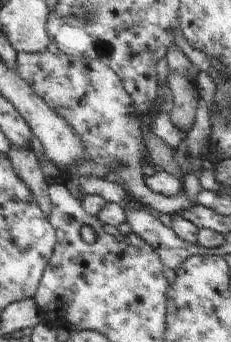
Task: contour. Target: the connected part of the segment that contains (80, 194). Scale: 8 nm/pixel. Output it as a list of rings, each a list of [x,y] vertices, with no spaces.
[[[80,178],[80,180],[70,180],[66,182],[70,192],[76,196],[76,198],[84,198],[84,196],[96,196],[96,194],[102,194],[108,202],[112,204],[118,204],[122,202],[128,192],[124,190],[122,184],[114,184],[114,182],[108,182],[108,180],[102,180],[102,178]]]

